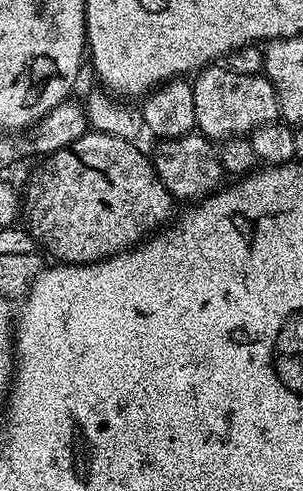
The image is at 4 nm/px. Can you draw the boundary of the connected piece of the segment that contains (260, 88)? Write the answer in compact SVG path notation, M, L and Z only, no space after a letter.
M208 66L194 77L193 106L198 131L212 142L230 140L233 136L247 136L254 128L280 119L277 90L266 75L245 74L230 66Z

